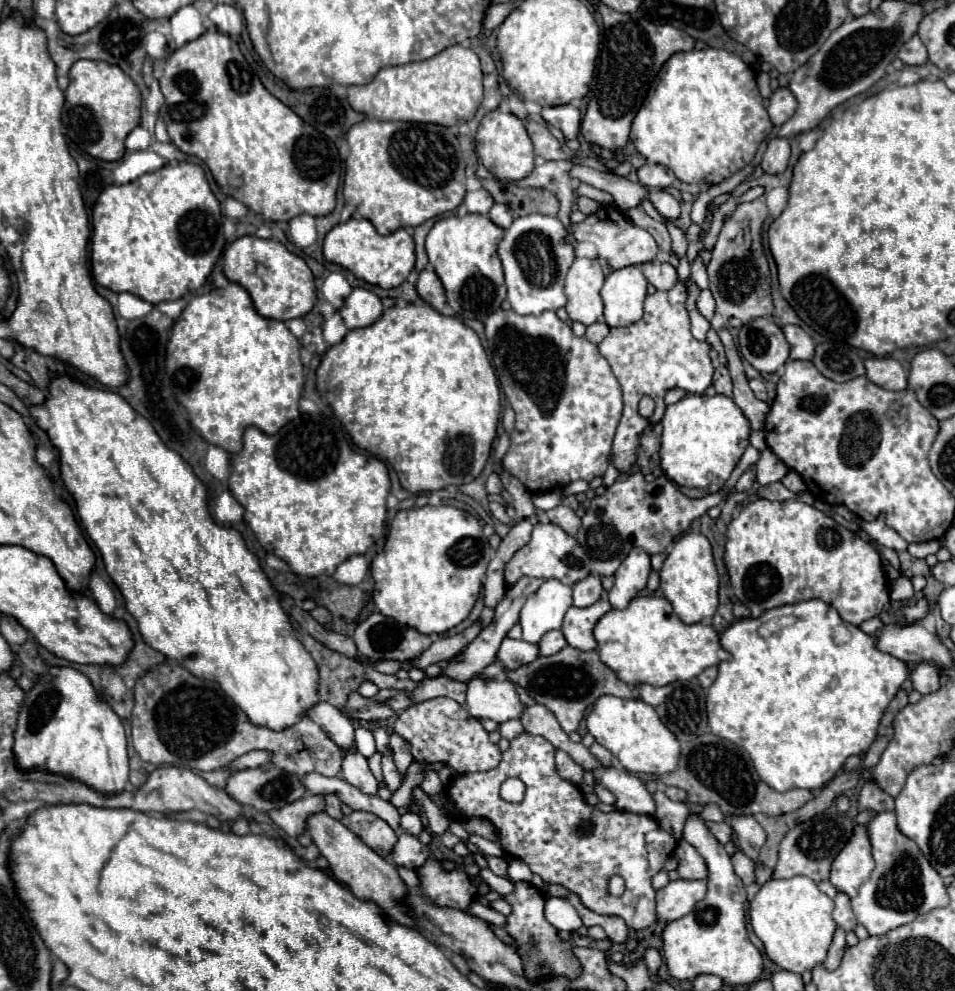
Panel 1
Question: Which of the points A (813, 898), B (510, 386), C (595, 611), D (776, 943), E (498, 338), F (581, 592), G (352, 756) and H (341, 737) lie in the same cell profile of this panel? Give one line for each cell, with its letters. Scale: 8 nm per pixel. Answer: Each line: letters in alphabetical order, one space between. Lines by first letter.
A D
B E
C
F
G
H

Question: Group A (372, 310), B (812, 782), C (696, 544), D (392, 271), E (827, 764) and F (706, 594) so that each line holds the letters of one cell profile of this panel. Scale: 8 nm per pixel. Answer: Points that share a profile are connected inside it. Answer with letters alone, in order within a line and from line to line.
A
B E
C F
D

